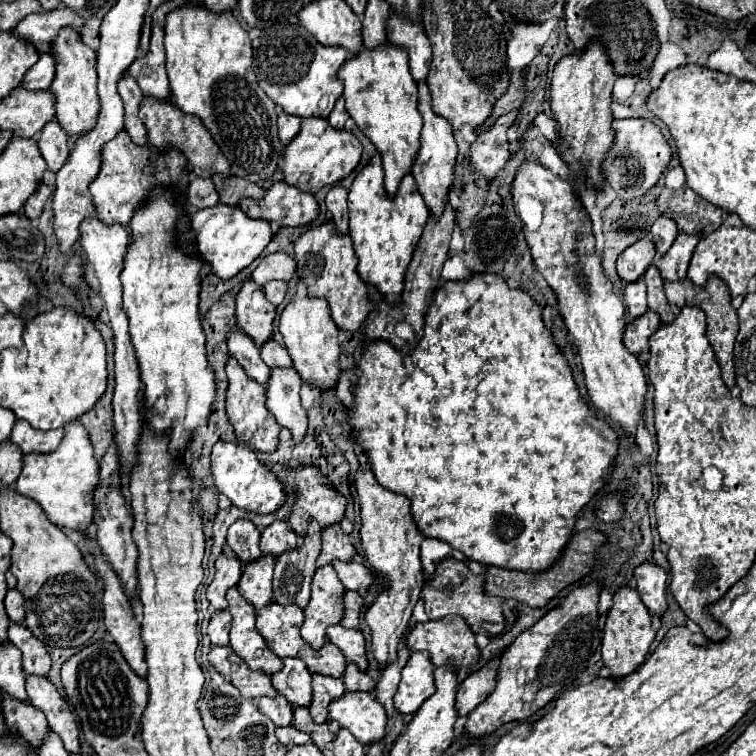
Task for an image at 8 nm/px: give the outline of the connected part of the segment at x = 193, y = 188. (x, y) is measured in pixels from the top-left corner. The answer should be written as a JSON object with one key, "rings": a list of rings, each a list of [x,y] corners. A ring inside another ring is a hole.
{"rings":[[[194,177],[188,185],[186,191],[186,199],[194,209],[202,209],[202,207],[212,207],[218,203],[218,191],[212,183],[212,179],[204,179],[204,177]]]}

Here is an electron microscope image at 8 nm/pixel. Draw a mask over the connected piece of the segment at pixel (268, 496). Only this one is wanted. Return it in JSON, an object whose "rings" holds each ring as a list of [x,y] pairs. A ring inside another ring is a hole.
{"rings":[[[218,441],[212,447],[210,459],[212,459],[210,473],[212,473],[216,489],[222,495],[226,495],[236,507],[246,509],[246,511],[256,511],[256,513],[272,513],[286,501],[286,491],[284,491],[282,483],[266,465],[262,465],[256,459],[252,449],[248,449],[248,447],[244,449],[236,443],[228,443],[228,441]]]}

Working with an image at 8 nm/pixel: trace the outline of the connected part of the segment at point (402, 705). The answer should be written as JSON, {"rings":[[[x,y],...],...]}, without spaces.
{"rings":[[[426,651],[410,653],[408,663],[402,667],[402,679],[394,695],[394,707],[400,713],[414,713],[434,693],[434,665]]]}

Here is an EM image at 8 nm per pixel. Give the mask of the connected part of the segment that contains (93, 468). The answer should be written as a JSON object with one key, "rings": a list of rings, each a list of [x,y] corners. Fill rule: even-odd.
{"rings":[[[18,419],[14,423],[10,441],[18,443],[20,449],[28,453],[22,457],[22,471],[16,481],[16,491],[40,503],[40,507],[46,511],[48,519],[54,525],[64,527],[68,531],[84,531],[92,523],[92,497],[94,487],[98,483],[98,463],[94,461],[90,437],[88,431],[82,427],[80,419],[74,419],[64,425],[64,437],[62,429],[40,431],[34,429],[30,423]]]}

